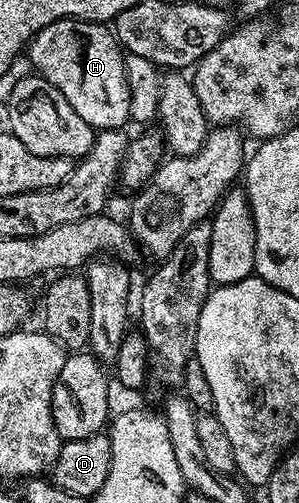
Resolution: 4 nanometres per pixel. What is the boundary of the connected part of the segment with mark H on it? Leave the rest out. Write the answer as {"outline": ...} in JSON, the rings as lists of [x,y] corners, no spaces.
{"outline":[[[68,18],[57,20],[33,35],[27,45],[27,56],[28,52],[32,71],[51,82],[51,86],[71,102],[75,114],[94,130],[124,129],[130,123],[125,56],[116,35],[104,23]]]}

